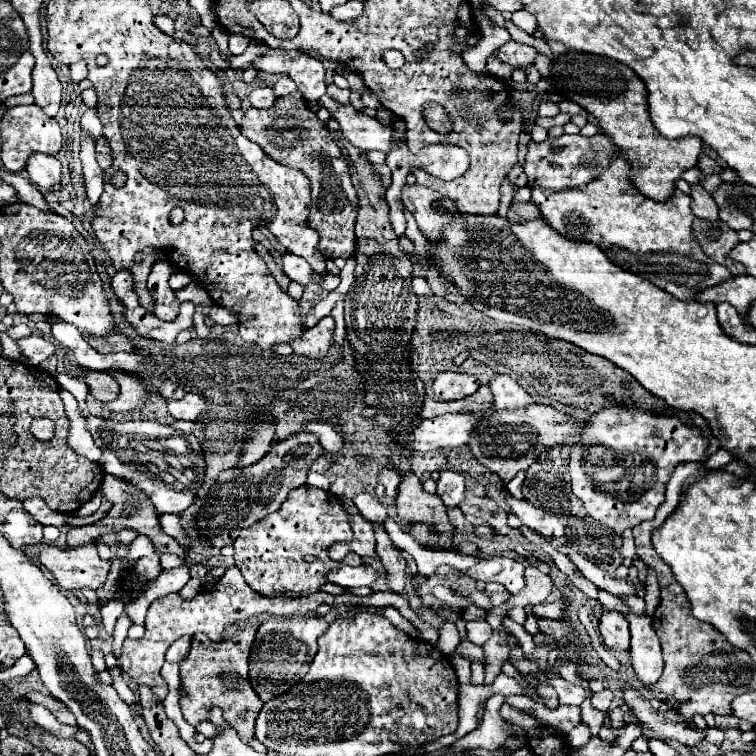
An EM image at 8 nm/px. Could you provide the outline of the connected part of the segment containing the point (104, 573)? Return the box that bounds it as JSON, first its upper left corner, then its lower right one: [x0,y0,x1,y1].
[38,543,110,591]

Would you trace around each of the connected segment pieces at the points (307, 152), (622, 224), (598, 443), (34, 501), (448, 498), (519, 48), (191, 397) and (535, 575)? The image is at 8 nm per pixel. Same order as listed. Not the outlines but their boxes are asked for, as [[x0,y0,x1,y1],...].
[[240,91,356,259],[532,157,734,301],[572,407,708,535],[24,497,70,529],[436,469,466,507],[496,41,538,67],[166,393,208,421],[504,565,552,607]]

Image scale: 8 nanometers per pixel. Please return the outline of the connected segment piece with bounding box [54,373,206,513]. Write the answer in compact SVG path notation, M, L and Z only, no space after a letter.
M54 373L54 379L62 389L70 391L76 397L78 407L88 417L88 429L96 445L104 451L100 465L106 473L130 481L132 485L148 493L160 513L182 513L196 501L196 493L202 487L206 475L206 459L202 443L194 433L182 433L178 429L172 429L170 425L148 419L118 423L112 419L92 417L86 409L86 385L80 383L80 379L64 373Z

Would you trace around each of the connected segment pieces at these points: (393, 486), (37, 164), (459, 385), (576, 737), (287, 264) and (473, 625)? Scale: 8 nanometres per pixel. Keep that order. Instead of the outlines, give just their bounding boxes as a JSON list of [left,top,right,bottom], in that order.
[[378,467,400,499],[26,153,62,191],[432,371,480,401],[568,723,590,747],[280,253,312,285],[466,621,492,647]]

